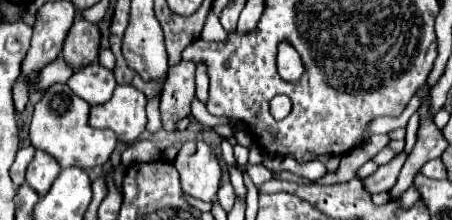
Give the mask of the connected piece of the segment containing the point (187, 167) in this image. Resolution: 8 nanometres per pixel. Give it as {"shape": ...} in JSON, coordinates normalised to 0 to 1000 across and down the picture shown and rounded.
{"shape":[[[412,645],[398,673],[385,755],[398,782],[407,873],[451,918],[469,918],[478,900],[491,764],[465,664],[451,645]]]}

